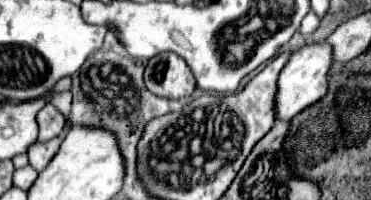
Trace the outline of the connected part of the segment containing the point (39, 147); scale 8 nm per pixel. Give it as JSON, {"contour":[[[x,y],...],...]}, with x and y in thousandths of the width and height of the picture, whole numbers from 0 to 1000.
{"contour":[[[146,680],[124,710],[92,710],[81,740],[75,740],[75,780],[81,780],[81,830],[97,840],[102,860],[119,850],[119,830],[129,830],[129,810],[146,790],[156,730],[167,710],[167,680]]]}

